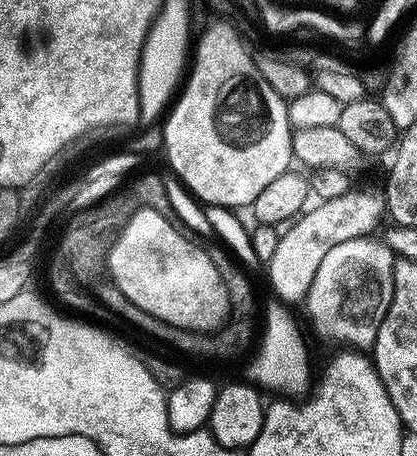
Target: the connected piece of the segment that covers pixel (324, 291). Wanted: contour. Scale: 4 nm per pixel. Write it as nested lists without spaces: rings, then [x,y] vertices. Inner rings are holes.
[[[384,239],[373,244],[339,242],[323,255],[307,295],[309,316],[321,336],[346,344],[349,350],[372,349],[379,326],[391,306],[393,297],[393,261],[395,253]]]

